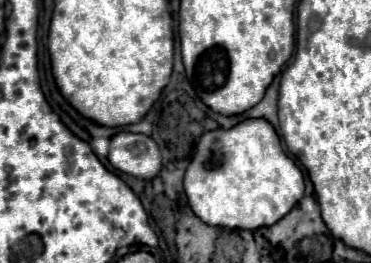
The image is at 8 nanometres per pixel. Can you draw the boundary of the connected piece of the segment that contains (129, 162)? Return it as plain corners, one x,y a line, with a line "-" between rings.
120,132
110,140
110,164
134,178
152,180
158,176
162,162
156,142
146,134

